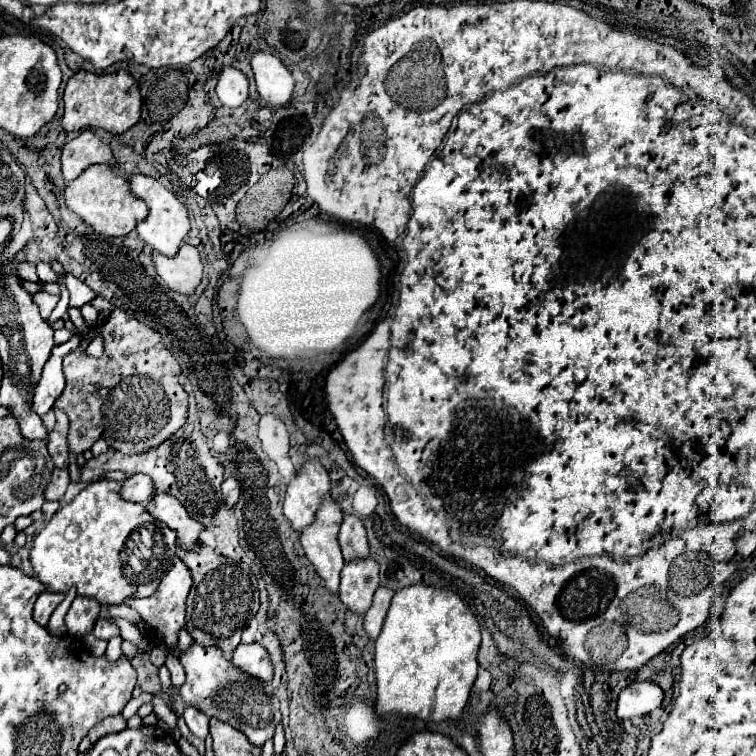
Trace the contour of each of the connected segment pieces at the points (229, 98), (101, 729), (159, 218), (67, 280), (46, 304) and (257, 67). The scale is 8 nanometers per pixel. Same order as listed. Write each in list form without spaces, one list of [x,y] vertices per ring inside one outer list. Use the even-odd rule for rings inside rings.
[[[225,67],[219,75],[217,97],[225,107],[241,107],[249,99],[247,77],[235,67]]]
[[[115,715],[115,717],[107,717],[107,719],[103,719],[101,723],[97,723],[89,733],[87,733],[87,737],[81,741],[81,745],[79,745],[79,753],[83,753],[83,751],[87,751],[95,741],[99,741],[103,735],[111,735],[111,733],[119,733],[119,731],[123,731],[127,727],[127,721],[121,717],[121,715]]]
[[[137,173],[137,175],[129,175],[127,181],[129,181],[129,187],[131,187],[131,193],[133,193],[135,197],[143,199],[143,201],[147,203],[147,207],[149,207],[147,219],[139,221],[137,227],[135,227],[135,231],[139,233],[139,239],[143,239],[143,241],[149,243],[155,251],[159,251],[159,253],[163,253],[163,255],[167,255],[167,257],[175,255],[177,249],[183,245],[183,241],[185,241],[185,237],[187,237],[187,231],[189,231],[189,217],[187,217],[185,205],[181,205],[181,203],[177,201],[177,197],[175,197],[169,189],[165,189],[165,187],[163,187],[157,179],[153,179],[153,177],[147,177],[147,175]]]
[[[71,273],[59,275],[59,281],[67,287],[67,291],[69,291],[69,295],[71,295],[69,307],[83,307],[85,303],[89,303],[91,299],[97,297],[85,283],[81,283],[81,281],[79,281],[77,277],[73,277]]]
[[[39,291],[39,293],[33,295],[33,301],[39,305],[41,317],[47,319],[47,317],[51,315],[51,311],[55,309],[55,305],[59,303],[59,295],[49,295],[49,293],[45,293],[45,291]]]
[[[255,53],[251,67],[261,99],[273,109],[285,107],[293,97],[293,77],[281,59],[271,53]]]

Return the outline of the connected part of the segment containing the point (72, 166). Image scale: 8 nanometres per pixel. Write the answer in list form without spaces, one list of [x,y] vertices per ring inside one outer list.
[[[89,129],[81,131],[75,139],[71,139],[61,149],[61,171],[67,183],[79,177],[89,165],[95,165],[95,163],[105,163],[113,167],[115,159],[111,155],[111,149]]]

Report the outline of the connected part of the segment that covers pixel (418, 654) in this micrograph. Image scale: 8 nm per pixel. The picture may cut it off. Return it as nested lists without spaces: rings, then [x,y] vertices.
[[[411,585],[395,593],[383,629],[375,639],[375,671],[377,671],[377,715],[399,713],[403,717],[417,717],[425,721],[457,719],[467,701],[471,687],[477,679],[477,651],[481,643],[479,623],[469,605],[447,589],[427,585]]]

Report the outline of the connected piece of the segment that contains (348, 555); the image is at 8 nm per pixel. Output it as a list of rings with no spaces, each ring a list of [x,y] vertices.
[[[355,515],[343,517],[343,525],[341,525],[341,531],[339,531],[339,545],[341,545],[345,561],[369,557],[367,531],[365,531],[363,521],[359,517],[355,517]]]

